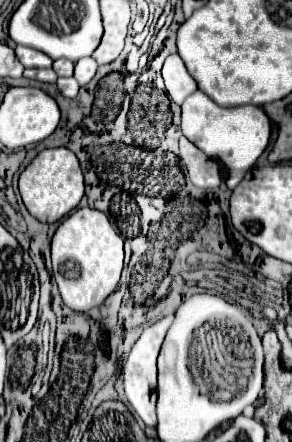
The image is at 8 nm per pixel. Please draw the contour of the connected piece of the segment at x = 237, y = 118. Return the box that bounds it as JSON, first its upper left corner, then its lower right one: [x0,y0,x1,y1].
[181,91,271,189]

